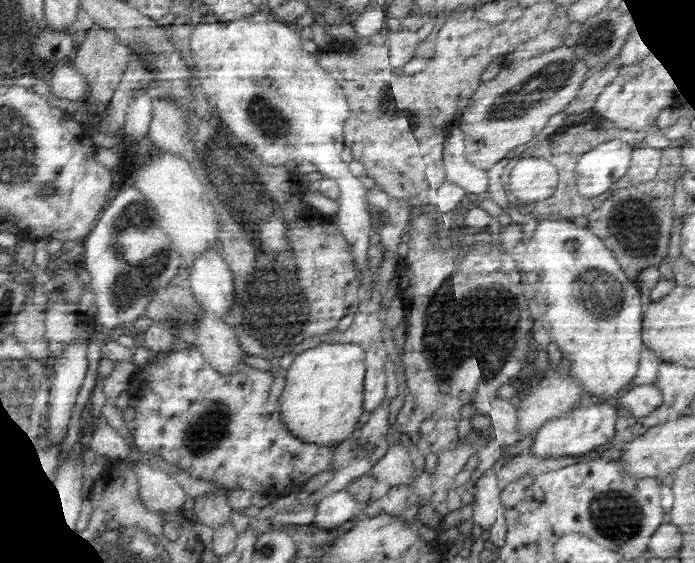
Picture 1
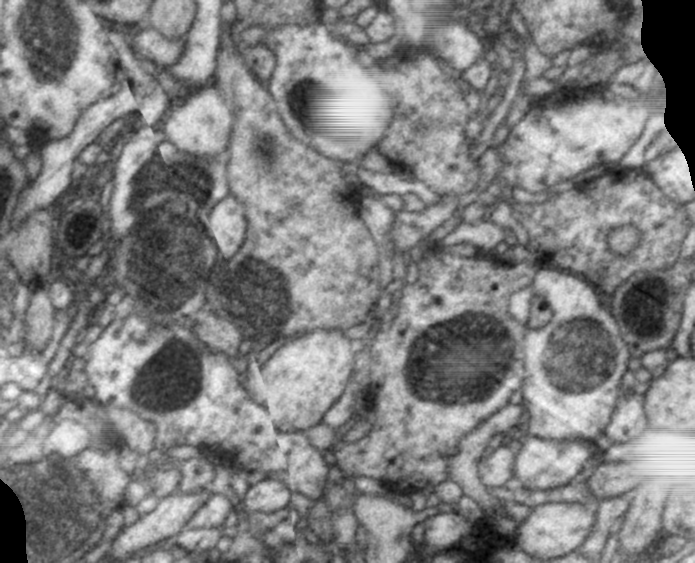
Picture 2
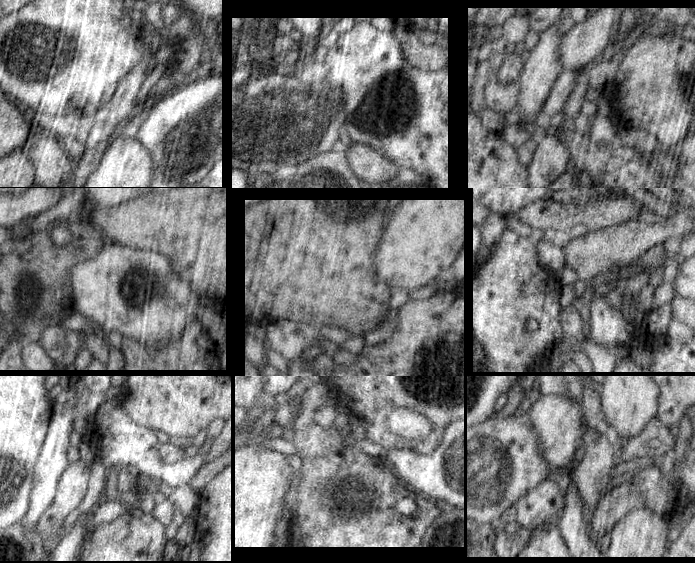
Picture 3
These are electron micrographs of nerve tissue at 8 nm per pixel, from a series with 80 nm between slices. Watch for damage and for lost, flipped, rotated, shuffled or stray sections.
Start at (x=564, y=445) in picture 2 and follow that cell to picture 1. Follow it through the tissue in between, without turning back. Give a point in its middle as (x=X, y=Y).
(x=581, y=430)

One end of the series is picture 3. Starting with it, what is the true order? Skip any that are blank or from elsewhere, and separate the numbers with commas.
3, 2, 1

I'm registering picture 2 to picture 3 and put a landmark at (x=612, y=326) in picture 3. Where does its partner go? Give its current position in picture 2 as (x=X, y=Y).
(x=463, y=530)

